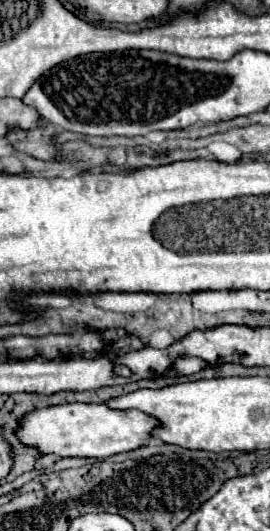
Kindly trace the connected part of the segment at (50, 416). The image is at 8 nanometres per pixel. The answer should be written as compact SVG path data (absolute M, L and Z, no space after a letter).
M68 403L68 405L44 407L22 415L22 419L18 419L16 437L24 447L36 449L40 455L104 459L116 453L138 449L142 441L150 437L150 429L156 427L156 423L158 421L154 417L136 409L114 411L108 409L104 403L100 405Z

